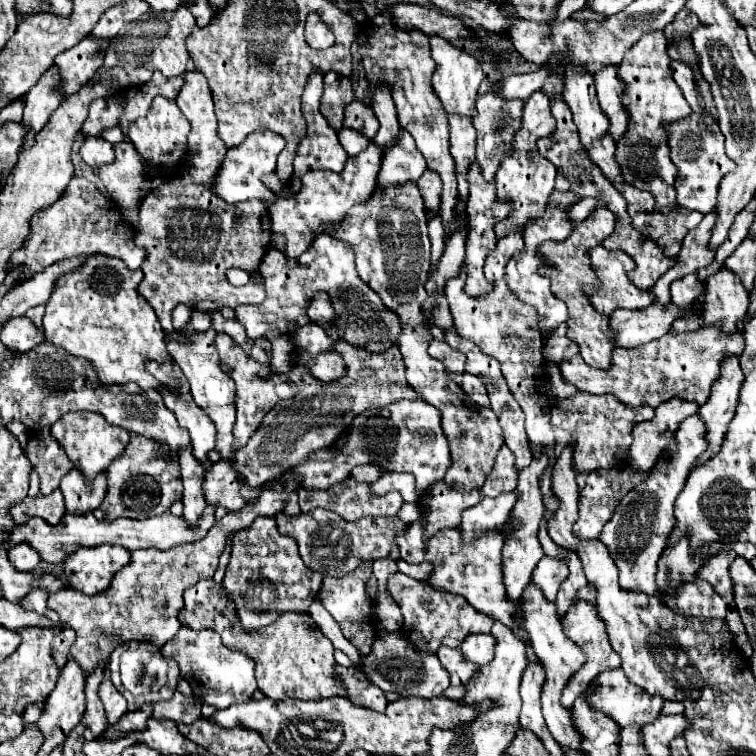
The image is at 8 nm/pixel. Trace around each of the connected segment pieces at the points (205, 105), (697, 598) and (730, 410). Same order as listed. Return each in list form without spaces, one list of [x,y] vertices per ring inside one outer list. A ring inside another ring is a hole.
[[[185,72],[183,76],[185,76],[185,86],[181,88],[175,102],[177,102],[179,110],[191,122],[191,132],[189,132],[189,142],[187,142],[185,172],[179,174],[175,180],[179,184],[205,184],[209,188],[209,186],[213,186],[213,180],[217,176],[217,168],[221,168],[221,164],[223,164],[227,146],[217,136],[217,118],[215,118],[213,98],[211,98],[211,90],[207,86],[205,76],[201,72]]]
[[[695,580],[677,590],[675,598],[665,598],[667,606],[683,616],[697,618],[725,618],[727,608],[721,596],[705,580]]]
[[[725,358],[721,364],[721,376],[713,384],[711,398],[697,412],[701,414],[701,420],[705,424],[705,438],[709,444],[709,448],[701,454],[701,460],[697,460],[697,466],[709,462],[719,452],[727,426],[733,420],[735,408],[739,404],[739,390],[743,378],[745,376],[741,376],[739,360]]]

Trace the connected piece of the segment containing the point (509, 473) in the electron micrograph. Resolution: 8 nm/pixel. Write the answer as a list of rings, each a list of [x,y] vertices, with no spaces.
[[[503,446],[497,454],[495,466],[483,486],[485,496],[499,496],[503,492],[513,492],[517,488],[517,470],[515,470],[515,456],[513,452]]]

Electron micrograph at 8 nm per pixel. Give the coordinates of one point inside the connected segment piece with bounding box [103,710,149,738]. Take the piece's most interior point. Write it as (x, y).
(132, 720)

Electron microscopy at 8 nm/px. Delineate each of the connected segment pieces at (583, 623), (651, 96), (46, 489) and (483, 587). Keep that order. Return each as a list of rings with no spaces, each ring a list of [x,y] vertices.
[[[579,600],[579,602],[567,612],[567,616],[561,620],[561,624],[563,624],[563,632],[587,654],[587,662],[583,664],[581,672],[577,672],[577,674],[569,680],[569,684],[567,684],[567,688],[563,690],[563,696],[561,696],[563,706],[565,706],[565,708],[571,708],[573,702],[575,702],[575,698],[581,696],[581,692],[589,686],[589,682],[597,676],[597,672],[603,672],[603,670],[609,670],[609,668],[619,668],[619,666],[621,666],[621,658],[619,658],[619,654],[611,648],[609,636],[607,636],[607,632],[605,632],[605,622],[601,620],[597,608],[595,608],[591,602]]]
[[[653,30],[653,32],[647,32],[645,36],[641,36],[641,40],[637,44],[633,44],[633,48],[629,48],[629,52],[625,52],[625,60],[619,64],[619,76],[627,86],[625,104],[629,108],[631,122],[629,122],[629,132],[617,142],[615,158],[621,164],[623,176],[629,178],[629,182],[633,182],[633,186],[637,186],[637,188],[645,186],[649,192],[653,192],[659,206],[663,206],[665,202],[675,202],[675,198],[659,198],[659,196],[665,196],[663,188],[667,188],[667,184],[671,184],[671,182],[667,182],[667,174],[661,174],[661,178],[659,178],[649,172],[649,166],[671,166],[663,122],[671,124],[671,122],[681,120],[691,114],[691,106],[687,104],[681,88],[673,80],[669,56],[667,56],[665,34],[661,30]]]
[[[49,426],[31,434],[25,454],[39,474],[41,494],[51,494],[55,488],[59,488],[59,480],[73,468],[69,456],[61,452],[61,444],[57,444],[53,434],[49,434]]]
[[[419,519],[405,534],[397,536],[397,544],[401,548],[401,560],[407,564],[433,564],[433,576],[429,584],[437,590],[449,590],[453,594],[463,596],[473,608],[485,612],[493,620],[503,622],[505,626],[513,624],[513,600],[505,596],[505,584],[501,584],[501,548],[505,544],[505,536],[501,532],[503,526],[491,528],[481,534],[473,544],[465,544],[461,540],[461,532],[457,530],[441,530],[429,542],[423,539],[425,521]]]

